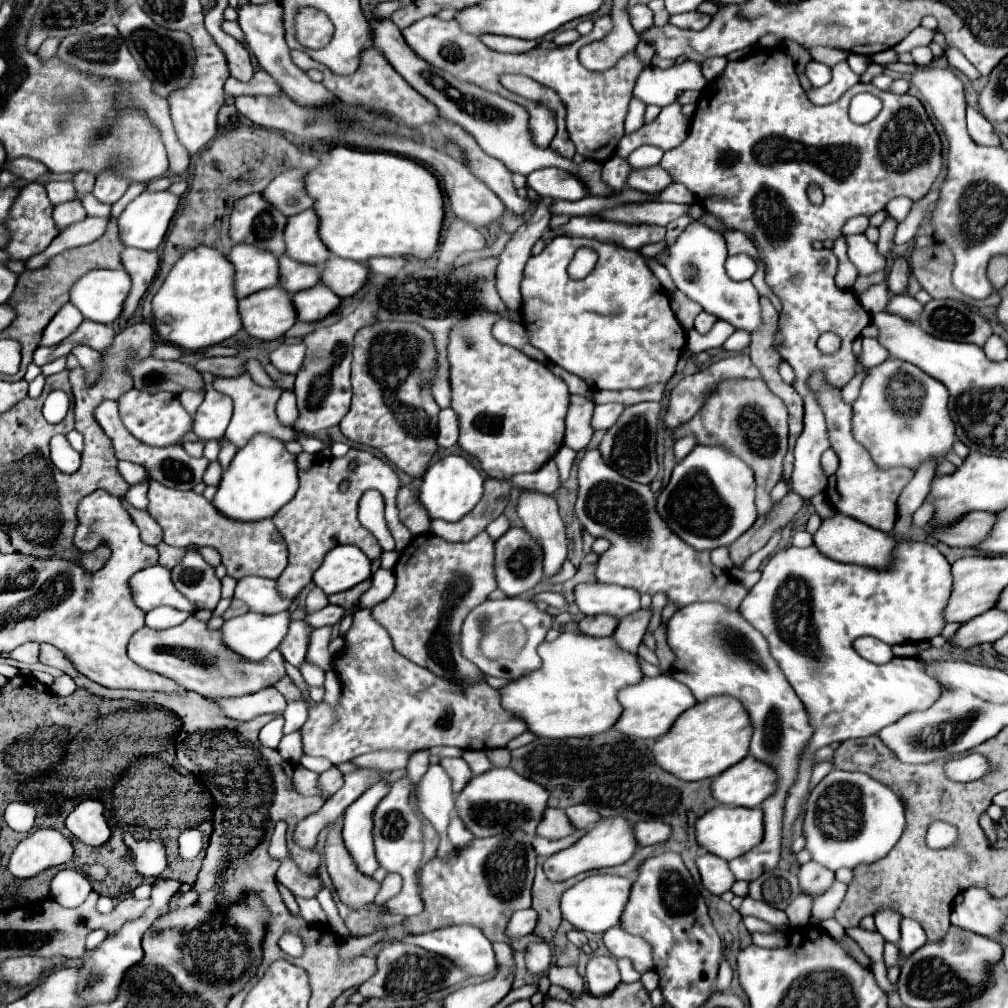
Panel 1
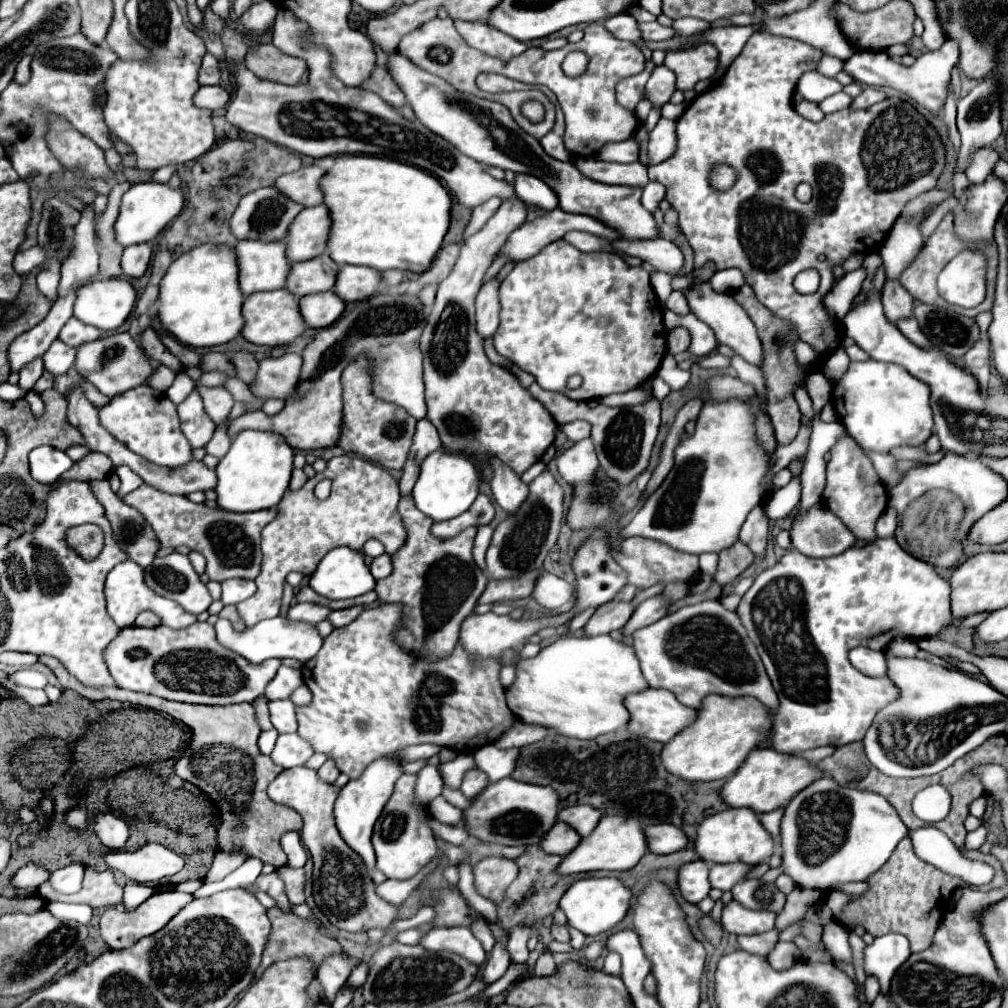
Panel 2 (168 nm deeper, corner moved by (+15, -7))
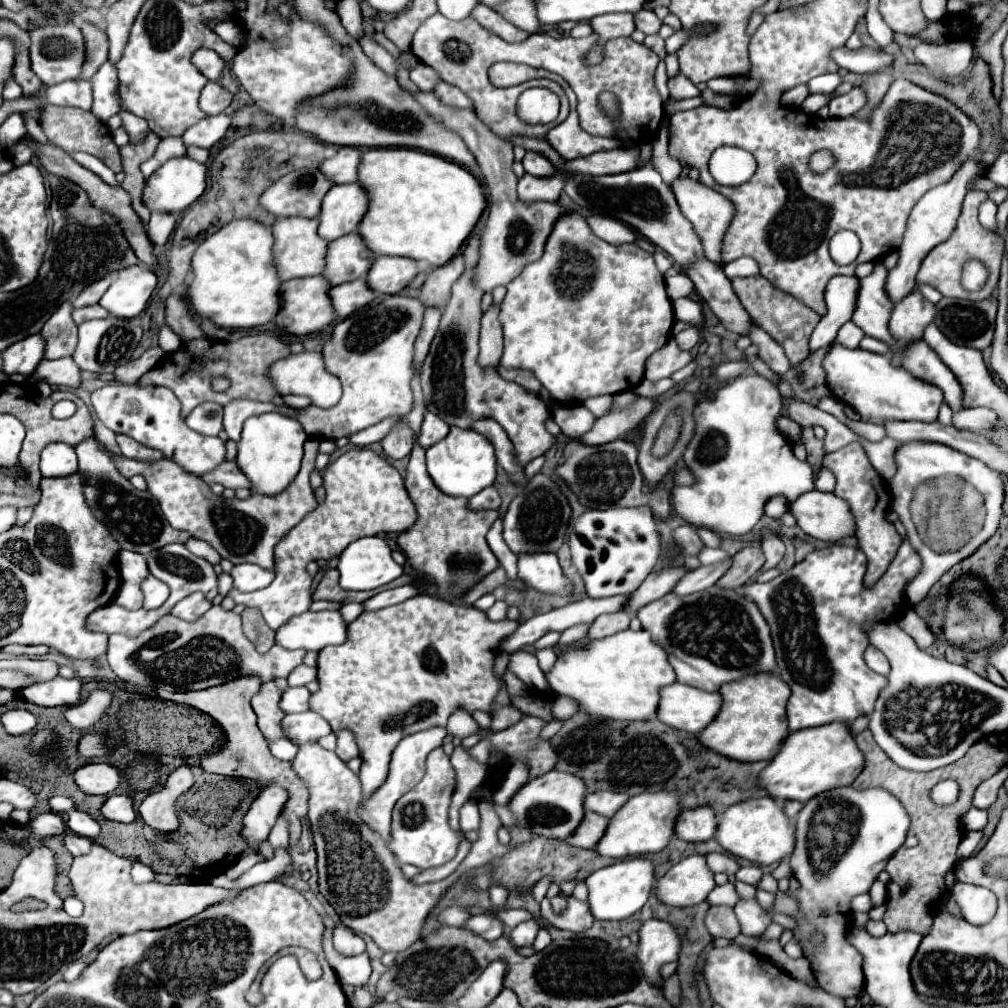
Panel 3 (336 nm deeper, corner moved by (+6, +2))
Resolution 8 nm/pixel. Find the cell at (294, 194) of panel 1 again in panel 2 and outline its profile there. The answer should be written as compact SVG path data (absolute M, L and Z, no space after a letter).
M305 166L297 172L285 174L277 178L275 188L283 192L285 196L293 198L295 202L301 202L305 206L317 206L323 204L323 190L321 190L321 178L327 174L321 166Z

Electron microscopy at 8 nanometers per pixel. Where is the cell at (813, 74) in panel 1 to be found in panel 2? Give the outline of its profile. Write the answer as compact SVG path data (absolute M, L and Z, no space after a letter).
M809 72L803 74L799 84L797 84L797 92L805 96L805 100L809 102L821 102L831 94L837 94L843 86L835 80L835 78L827 78L819 72Z

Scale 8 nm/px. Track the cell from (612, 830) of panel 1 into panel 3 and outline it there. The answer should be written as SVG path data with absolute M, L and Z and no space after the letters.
M642 793L634 795L622 805L610 819L604 837L598 841L594 851L610 859L626 859L638 855L652 855L662 851L674 835L674 819L680 813L678 797L674 793Z

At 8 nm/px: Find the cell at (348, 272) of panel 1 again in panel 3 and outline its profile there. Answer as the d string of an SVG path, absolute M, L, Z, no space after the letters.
M376 257L366 273L366 283L376 293L398 293L418 273L416 261L406 257Z

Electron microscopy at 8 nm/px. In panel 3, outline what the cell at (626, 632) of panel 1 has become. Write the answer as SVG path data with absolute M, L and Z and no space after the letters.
M730 561L726 563L716 563L716 565L708 565L708 567L700 567L696 571L686 573L672 589L672 593L676 597L684 597L684 595L692 595L698 591L704 591L708 587L712 587L730 567Z

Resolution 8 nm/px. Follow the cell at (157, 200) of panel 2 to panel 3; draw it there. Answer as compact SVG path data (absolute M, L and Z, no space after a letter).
M188 157L166 161L158 171L154 171L142 191L142 201L150 211L158 213L182 213L188 205L192 205L206 189L206 167L202 163L196 163Z

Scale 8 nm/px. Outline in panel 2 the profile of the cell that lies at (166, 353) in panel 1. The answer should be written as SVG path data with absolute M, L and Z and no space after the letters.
M193 390L177 406L177 414L181 420L181 432L189 440L191 448L203 448L211 440L211 436L215 432L215 424L211 422L211 418L207 418L197 390Z

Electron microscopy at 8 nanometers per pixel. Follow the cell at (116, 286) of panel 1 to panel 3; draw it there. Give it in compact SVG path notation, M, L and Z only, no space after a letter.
M132 265L118 271L118 279L108 287L98 305L102 305L114 317L136 317L146 307L154 287L156 275L152 269Z

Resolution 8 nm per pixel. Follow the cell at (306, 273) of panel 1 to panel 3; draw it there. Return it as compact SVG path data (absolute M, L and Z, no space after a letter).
M356 233L340 237L328 245L322 277L326 277L330 285L360 279L370 269L374 257L376 255L366 249L366 245Z

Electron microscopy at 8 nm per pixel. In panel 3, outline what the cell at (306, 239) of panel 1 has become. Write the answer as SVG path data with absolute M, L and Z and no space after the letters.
M358 183L334 185L322 201L318 215L318 235L324 241L334 241L354 233L362 215L366 213L366 205L366 193Z

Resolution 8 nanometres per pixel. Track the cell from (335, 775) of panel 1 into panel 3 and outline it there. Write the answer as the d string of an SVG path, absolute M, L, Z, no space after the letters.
M338 731L336 737L338 737L336 755L338 755L344 763L348 763L350 759L358 757L358 747L356 747L356 741L354 741L354 737L352 737L350 731Z

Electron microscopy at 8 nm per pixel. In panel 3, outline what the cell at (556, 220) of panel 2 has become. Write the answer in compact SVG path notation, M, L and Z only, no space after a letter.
M418 93L414 99L428 109L430 115L436 115L442 125L450 125L460 137L464 137L468 149L474 153L484 187L488 191L488 219L484 227L484 237L482 237L482 247L480 247L480 259L478 259L478 269L474 275L476 285L482 291L492 291L496 285L508 285L514 277L520 275L520 271L542 257L546 239L550 237L556 221L564 215L576 213L570 207L564 207L560 203L522 203L516 197L516 175L512 173L512 163L514 163L514 153L512 145L506 145L506 141L498 139L478 117L476 113L470 113L468 109L450 109L442 105L434 93Z

